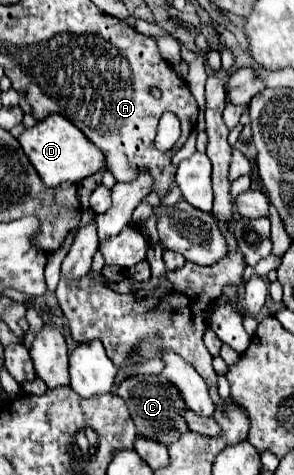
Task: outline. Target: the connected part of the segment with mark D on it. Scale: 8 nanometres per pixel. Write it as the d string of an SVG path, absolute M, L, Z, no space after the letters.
M52 114L46 120L40 120L36 126L22 132L18 138L26 156L30 158L32 166L38 170L42 182L48 188L56 188L62 182L80 182L86 176L96 174L98 170L106 168L106 158L100 148L96 148L70 120L60 114Z

